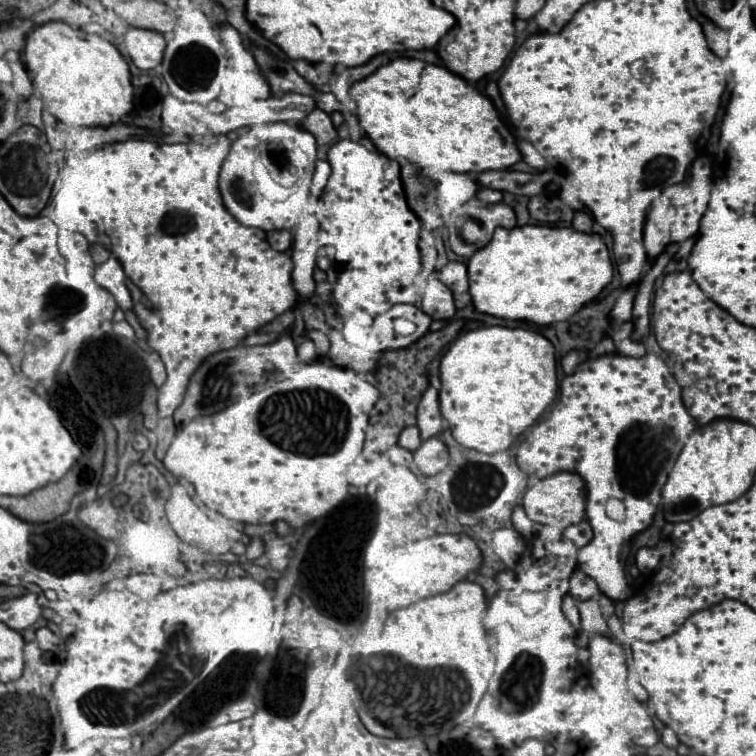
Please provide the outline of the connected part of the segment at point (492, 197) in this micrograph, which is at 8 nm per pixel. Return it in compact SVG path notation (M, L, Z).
M479 187L479 191L477 191L477 197L479 197L481 201L485 201L487 204L499 203L503 199L501 191L487 189L487 187Z

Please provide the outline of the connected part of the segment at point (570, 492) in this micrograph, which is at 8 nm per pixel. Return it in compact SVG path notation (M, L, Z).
M569 471L553 473L551 477L535 481L527 489L527 493L523 495L523 507L533 523L557 525L557 527L563 523L565 527L575 525L585 517L585 481L577 473L569 473Z

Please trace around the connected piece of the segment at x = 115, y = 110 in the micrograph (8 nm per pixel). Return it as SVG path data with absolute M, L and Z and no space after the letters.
M61 21L41 25L27 37L25 61L35 73L35 89L45 109L65 125L109 127L135 113L129 65L115 45L99 35L89 35Z

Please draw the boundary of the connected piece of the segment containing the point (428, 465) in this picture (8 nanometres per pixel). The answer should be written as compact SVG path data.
M441 437L425 439L413 455L415 455L417 467L425 475L437 475L445 467L449 467L449 449Z

